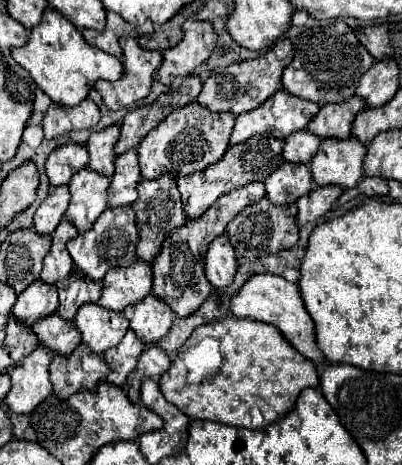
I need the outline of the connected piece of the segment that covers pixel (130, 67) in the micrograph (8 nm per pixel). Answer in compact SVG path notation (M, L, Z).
M124 36L120 40L124 52L124 74L116 82L98 80L96 90L102 94L104 104L110 110L120 110L130 106L150 92L150 82L154 70L162 64L162 54L142 48L134 38Z

